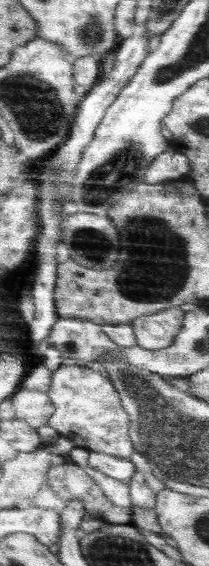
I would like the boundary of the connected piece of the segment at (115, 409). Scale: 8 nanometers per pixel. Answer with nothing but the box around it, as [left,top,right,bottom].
[46,365,135,459]

